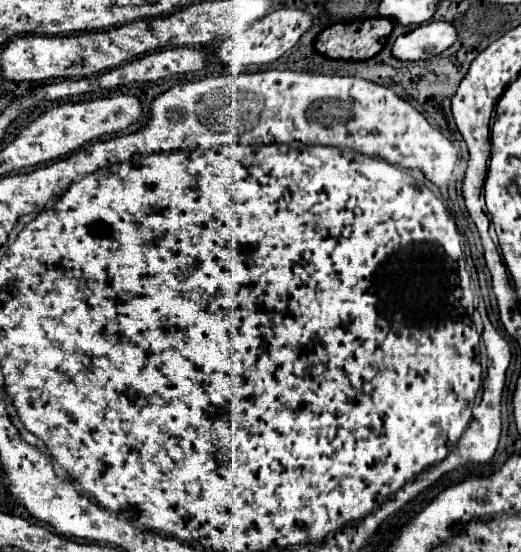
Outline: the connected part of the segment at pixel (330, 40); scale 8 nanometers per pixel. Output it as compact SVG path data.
M366 18L326 28L314 48L334 60L370 60L382 50L382 38L394 30L392 18Z

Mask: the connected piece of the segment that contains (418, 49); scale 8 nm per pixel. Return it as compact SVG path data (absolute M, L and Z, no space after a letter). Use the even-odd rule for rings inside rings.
M426 22L416 30L398 36L392 54L398 60L428 60L442 54L456 40L458 32L452 22Z

